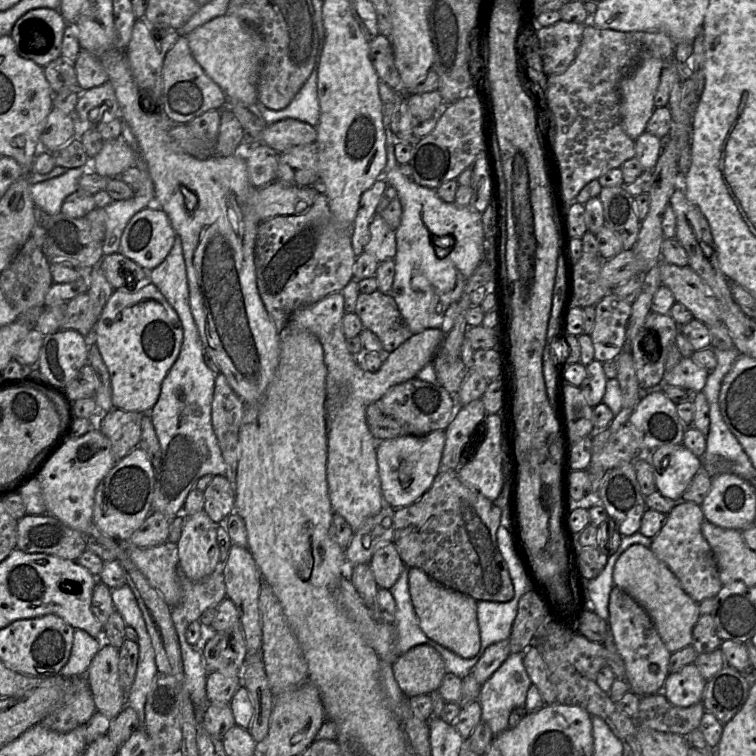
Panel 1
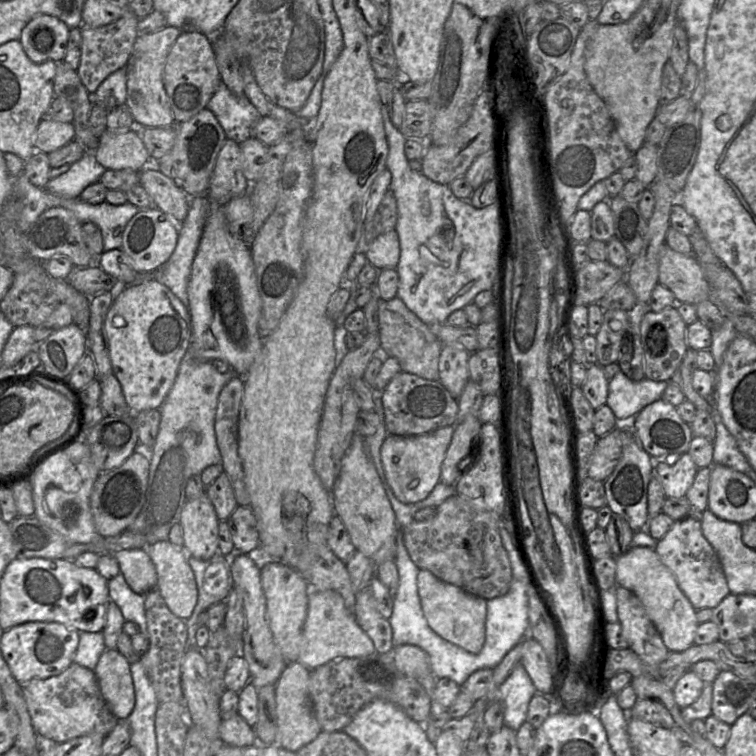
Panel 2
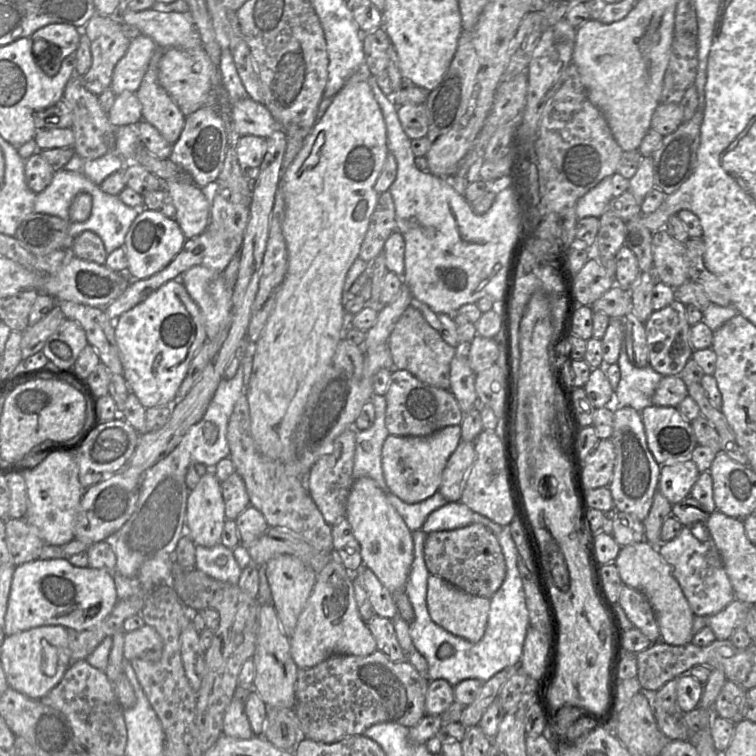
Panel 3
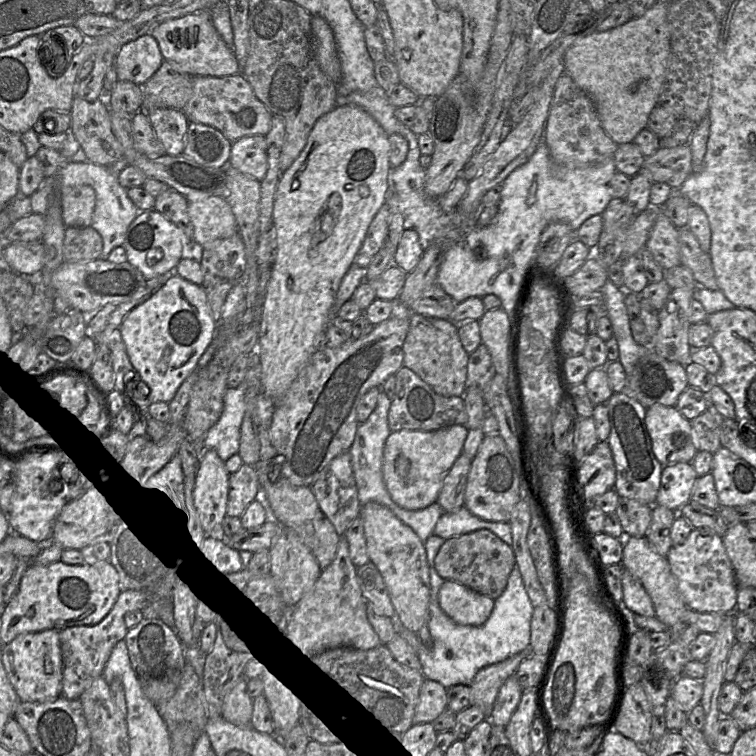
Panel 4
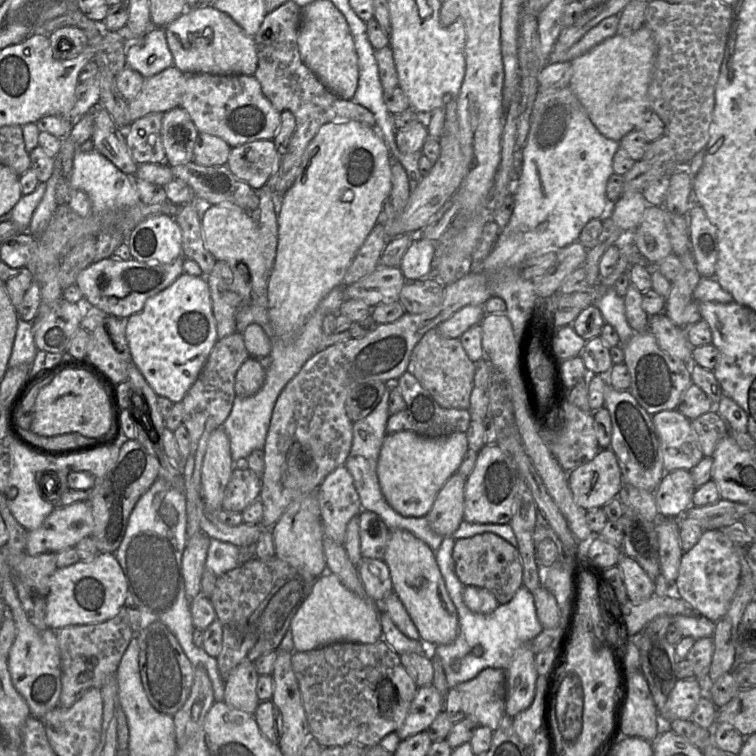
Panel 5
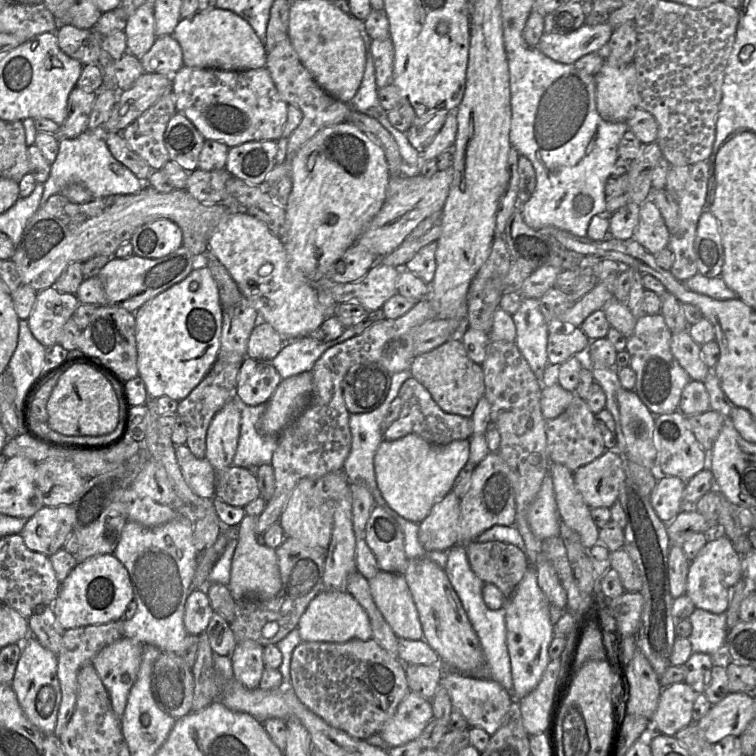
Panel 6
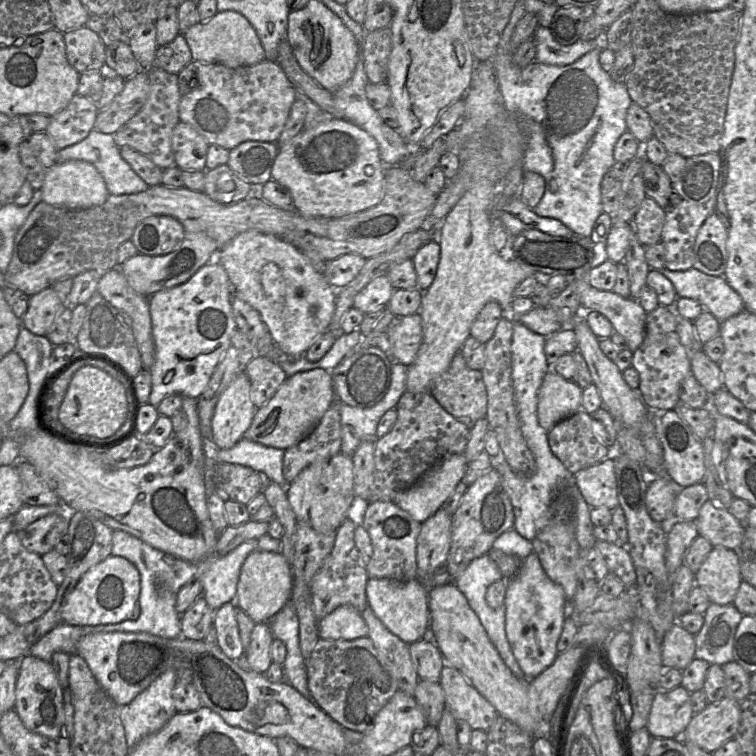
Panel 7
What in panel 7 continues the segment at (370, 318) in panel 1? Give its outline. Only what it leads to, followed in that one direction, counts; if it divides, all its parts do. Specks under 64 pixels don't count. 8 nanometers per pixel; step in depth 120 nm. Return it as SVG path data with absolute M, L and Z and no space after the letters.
M461 352L456 353L447 370L433 380L429 393L449 414L464 423L469 429L477 420L486 418L487 391L482 372L469 368Z

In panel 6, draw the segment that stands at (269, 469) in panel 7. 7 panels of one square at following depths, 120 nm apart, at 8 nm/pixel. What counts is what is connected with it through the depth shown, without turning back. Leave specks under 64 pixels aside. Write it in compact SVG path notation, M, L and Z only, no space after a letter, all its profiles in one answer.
M240 403L240 409L240 435L233 465L243 468L251 465L271 465L278 436L265 436L257 430L257 424L266 410L266 404L249 406Z

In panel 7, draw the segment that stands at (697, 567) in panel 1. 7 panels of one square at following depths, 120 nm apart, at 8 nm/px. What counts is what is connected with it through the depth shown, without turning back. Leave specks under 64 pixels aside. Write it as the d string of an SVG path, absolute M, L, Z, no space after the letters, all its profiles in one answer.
M714 546L695 573L695 585L706 593L711 603L722 606L733 604L742 581L739 551L723 546Z

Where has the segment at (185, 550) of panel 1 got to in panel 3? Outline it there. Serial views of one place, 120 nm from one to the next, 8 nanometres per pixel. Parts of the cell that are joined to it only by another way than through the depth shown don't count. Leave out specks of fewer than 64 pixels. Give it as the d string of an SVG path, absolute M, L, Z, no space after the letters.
M209 470L188 495L185 532L195 545L211 548L220 543L225 521L221 483Z

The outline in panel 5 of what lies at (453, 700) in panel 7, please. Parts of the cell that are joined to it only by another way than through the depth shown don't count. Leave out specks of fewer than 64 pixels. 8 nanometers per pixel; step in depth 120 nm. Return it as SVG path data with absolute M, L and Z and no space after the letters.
M486 668L472 680L458 684L455 688L461 695L466 717L477 722L479 726L486 726L494 732L505 715L507 670Z

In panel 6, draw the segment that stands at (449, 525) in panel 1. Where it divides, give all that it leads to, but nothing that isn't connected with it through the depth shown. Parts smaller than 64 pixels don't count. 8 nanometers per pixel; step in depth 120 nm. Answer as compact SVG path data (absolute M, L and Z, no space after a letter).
M473 541L465 546L465 551L475 575L485 584L497 586L506 601L530 566L525 551L510 543Z

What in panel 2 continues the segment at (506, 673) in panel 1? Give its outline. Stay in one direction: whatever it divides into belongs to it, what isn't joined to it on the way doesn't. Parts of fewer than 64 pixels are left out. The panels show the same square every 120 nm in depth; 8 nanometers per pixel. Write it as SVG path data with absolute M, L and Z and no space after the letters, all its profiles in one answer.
M521 663L517 664L506 680L489 693L489 702L497 701L504 705L504 726L517 731L526 721L529 702L538 693L527 671Z

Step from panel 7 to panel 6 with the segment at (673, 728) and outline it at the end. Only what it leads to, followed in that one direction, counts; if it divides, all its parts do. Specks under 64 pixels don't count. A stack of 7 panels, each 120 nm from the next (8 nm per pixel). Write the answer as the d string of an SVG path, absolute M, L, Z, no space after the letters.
M685 682L664 687L658 707L650 720L651 729L667 736L675 736L679 730L693 723L692 710L697 695Z

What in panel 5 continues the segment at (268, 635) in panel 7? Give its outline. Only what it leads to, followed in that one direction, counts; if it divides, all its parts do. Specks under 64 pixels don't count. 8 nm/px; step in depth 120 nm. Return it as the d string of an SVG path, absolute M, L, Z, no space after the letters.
M254 662L239 664L225 681L223 701L235 709L254 715L260 702L256 692L258 678Z

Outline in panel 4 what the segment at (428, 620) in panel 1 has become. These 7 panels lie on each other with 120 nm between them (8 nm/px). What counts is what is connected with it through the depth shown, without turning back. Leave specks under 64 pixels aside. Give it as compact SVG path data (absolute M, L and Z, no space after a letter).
M445 580L439 590L439 605L454 622L463 626L481 626L491 616L495 600L458 582Z

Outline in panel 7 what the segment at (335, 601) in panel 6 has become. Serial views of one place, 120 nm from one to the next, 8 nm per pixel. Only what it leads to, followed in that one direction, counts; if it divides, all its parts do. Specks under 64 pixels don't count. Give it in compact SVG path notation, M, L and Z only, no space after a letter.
M343 605L319 621L318 635L328 640L354 640L366 637L368 626L357 609Z

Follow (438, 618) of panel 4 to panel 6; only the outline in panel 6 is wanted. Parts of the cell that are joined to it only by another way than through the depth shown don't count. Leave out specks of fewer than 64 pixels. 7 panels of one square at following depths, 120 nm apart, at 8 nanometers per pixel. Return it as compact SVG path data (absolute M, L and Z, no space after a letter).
M455 545L447 551L447 564L444 571L461 600L464 610L479 638L480 646L490 671L489 679L497 681L512 694L513 682L510 656L507 648L505 607L491 610L486 606L482 596L482 589L485 583L472 571L464 546Z

